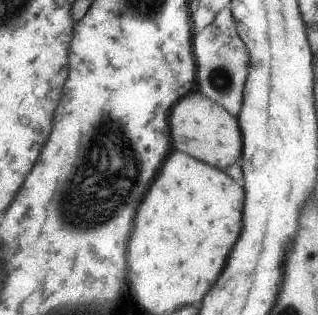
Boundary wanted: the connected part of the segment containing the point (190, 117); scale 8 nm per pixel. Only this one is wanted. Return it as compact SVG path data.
M199 92L188 93L170 109L171 144L178 152L224 171L241 157L242 141L238 119Z

